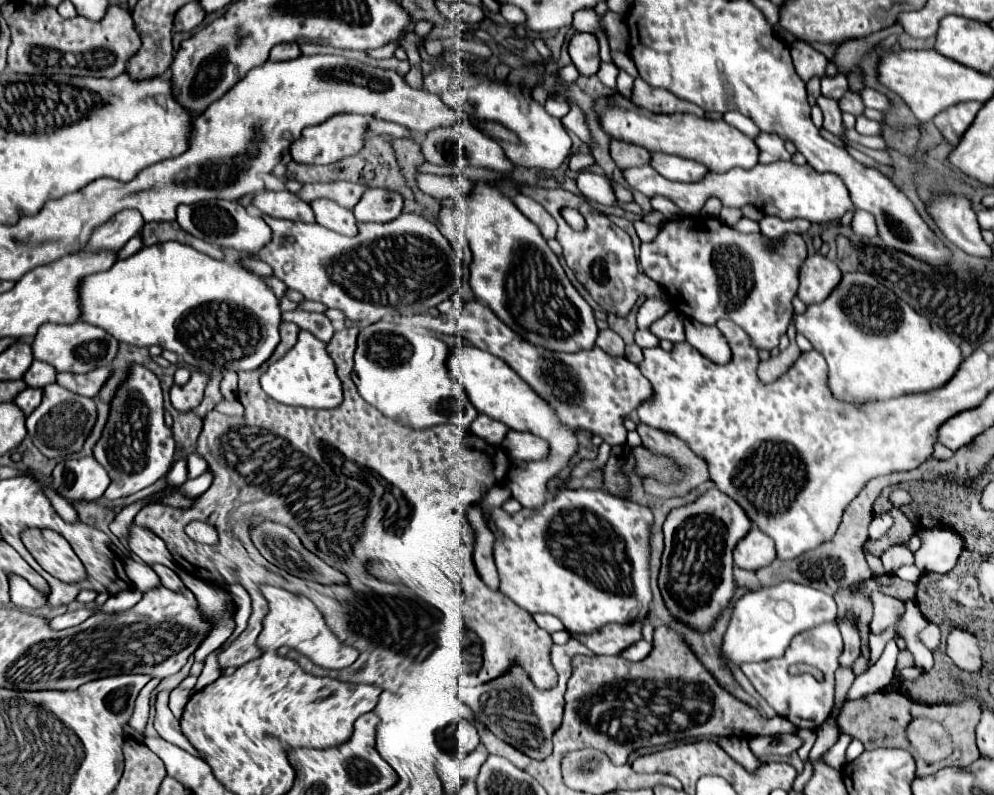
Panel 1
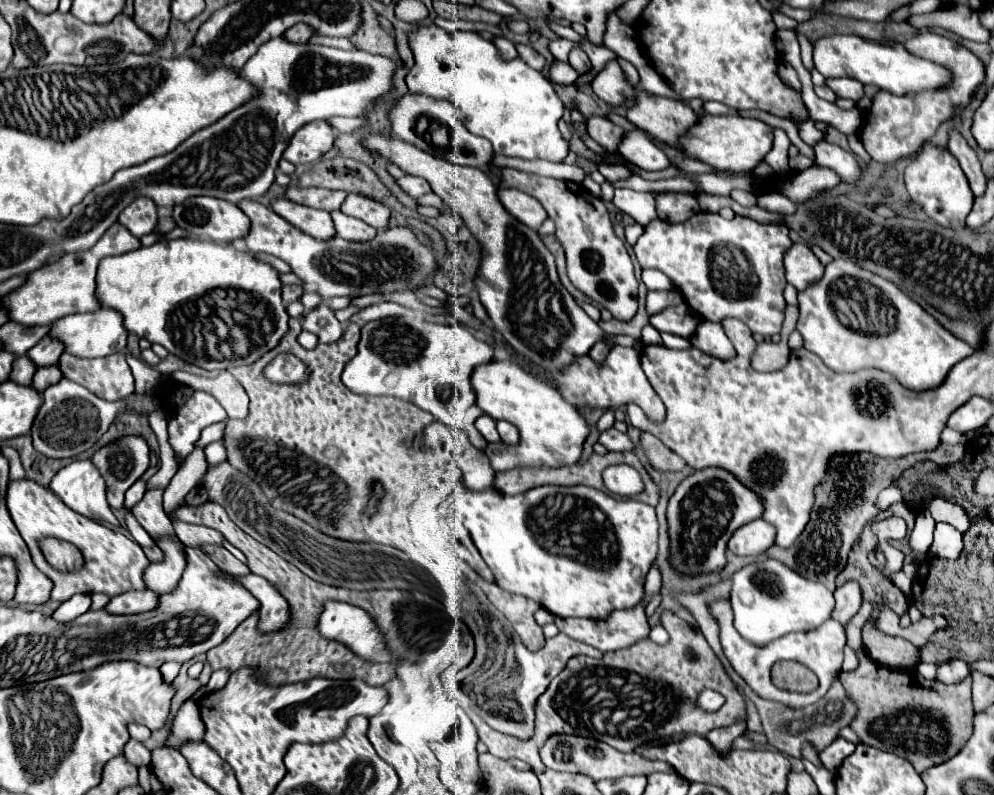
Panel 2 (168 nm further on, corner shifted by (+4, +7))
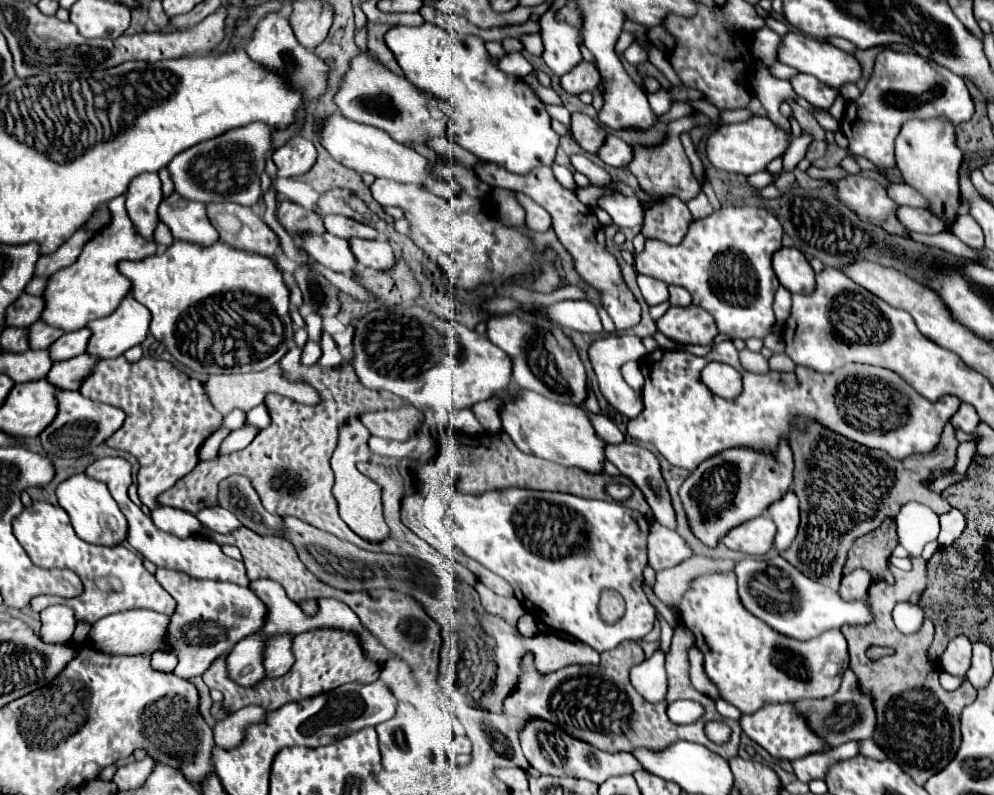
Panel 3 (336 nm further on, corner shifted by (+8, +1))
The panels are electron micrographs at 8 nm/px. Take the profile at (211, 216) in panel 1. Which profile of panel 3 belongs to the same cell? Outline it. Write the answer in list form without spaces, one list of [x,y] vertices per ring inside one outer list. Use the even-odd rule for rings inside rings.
[[[172,192],[172,202],[182,202],[184,206],[170,208],[164,200],[158,208],[158,218],[170,228],[176,240],[186,240],[202,246],[218,240],[218,232],[214,230],[214,226],[210,226],[206,218],[206,206],[202,202],[182,200],[182,196],[176,192]]]

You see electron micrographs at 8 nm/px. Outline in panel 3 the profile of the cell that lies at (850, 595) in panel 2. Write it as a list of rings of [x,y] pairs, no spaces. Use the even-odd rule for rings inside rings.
[[[856,568],[856,570],[848,572],[840,584],[842,598],[860,598],[862,594],[866,594],[866,590],[870,586],[870,578],[872,578],[872,574],[866,568]]]

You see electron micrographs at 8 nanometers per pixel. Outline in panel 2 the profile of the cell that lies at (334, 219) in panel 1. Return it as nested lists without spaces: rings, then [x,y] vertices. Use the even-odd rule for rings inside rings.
[[[332,210],[330,216],[332,216],[332,222],[334,222],[336,234],[342,236],[344,240],[370,240],[370,238],[374,238],[376,228],[370,228],[362,220],[356,220],[352,216],[346,216],[340,210]]]

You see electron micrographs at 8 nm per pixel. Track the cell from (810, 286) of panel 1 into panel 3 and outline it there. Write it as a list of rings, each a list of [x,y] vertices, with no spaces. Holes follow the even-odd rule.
[[[780,248],[772,256],[772,268],[780,284],[788,292],[810,294],[814,290],[814,270],[804,258],[804,254],[796,248]]]

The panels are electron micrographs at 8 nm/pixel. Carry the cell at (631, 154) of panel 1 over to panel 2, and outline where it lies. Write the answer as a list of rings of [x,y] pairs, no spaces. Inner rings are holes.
[[[602,116],[588,118],[588,134],[592,140],[596,140],[606,152],[616,152],[618,144],[622,142],[622,136],[626,134],[620,126],[608,122]]]

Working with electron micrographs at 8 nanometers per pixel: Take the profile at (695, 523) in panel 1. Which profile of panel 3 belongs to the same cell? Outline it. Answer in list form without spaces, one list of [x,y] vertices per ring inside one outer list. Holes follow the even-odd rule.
[[[786,440],[778,444],[772,456],[752,448],[730,448],[704,460],[680,488],[692,532],[704,544],[716,546],[726,530],[766,514],[766,508],[786,494],[792,484],[792,470],[792,450]]]

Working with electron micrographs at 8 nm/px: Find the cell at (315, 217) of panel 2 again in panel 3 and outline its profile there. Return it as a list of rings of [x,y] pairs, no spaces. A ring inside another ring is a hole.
[[[322,234],[322,238],[306,238],[306,252],[322,266],[340,274],[352,274],[358,266],[350,244],[334,238],[332,234]]]

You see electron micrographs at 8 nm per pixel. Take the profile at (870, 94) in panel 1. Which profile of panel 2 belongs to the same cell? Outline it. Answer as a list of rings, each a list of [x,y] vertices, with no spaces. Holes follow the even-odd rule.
[[[854,78],[828,80],[826,86],[830,86],[836,94],[840,94],[840,98],[850,98],[854,102],[858,102],[860,98],[864,98],[864,86],[858,80],[854,80]]]

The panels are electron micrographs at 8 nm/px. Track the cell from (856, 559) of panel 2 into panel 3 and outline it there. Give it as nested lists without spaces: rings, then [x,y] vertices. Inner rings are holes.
[[[884,520],[882,526],[854,542],[848,554],[848,562],[844,566],[844,574],[858,566],[866,566],[872,574],[886,576],[888,582],[894,582],[894,576],[888,568],[888,558],[892,550],[898,546],[898,534],[894,520]]]

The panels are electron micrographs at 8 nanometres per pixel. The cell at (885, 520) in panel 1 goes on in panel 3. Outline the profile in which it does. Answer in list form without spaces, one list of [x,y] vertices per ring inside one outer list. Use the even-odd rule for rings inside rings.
[[[964,442],[964,444],[960,444],[956,470],[948,470],[948,472],[942,472],[942,474],[936,474],[936,478],[938,478],[938,476],[944,476],[944,474],[950,474],[950,472],[964,472],[964,470],[968,468],[968,464],[970,464],[970,458],[972,458],[972,454],[974,454],[974,448],[976,448],[976,442]]]

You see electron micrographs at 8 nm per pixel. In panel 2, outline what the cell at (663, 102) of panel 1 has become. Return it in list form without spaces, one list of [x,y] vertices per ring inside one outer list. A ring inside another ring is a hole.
[[[636,88],[634,104],[628,108],[626,118],[674,148],[678,148],[676,138],[680,132],[686,132],[690,124],[698,120],[696,112],[686,102],[648,94],[640,88]]]

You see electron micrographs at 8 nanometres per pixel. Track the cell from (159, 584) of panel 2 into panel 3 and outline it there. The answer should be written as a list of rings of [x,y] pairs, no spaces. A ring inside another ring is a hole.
[[[158,506],[150,514],[154,518],[154,524],[178,538],[186,538],[190,534],[198,534],[204,524],[190,512],[180,510],[180,508],[170,508],[170,506]]]

